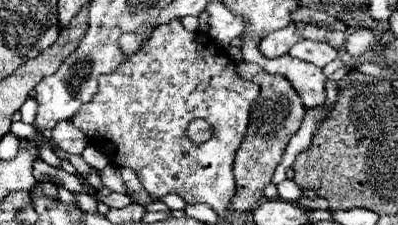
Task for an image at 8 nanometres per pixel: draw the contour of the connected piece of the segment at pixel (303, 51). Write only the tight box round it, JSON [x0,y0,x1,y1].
[289,40,337,68]

